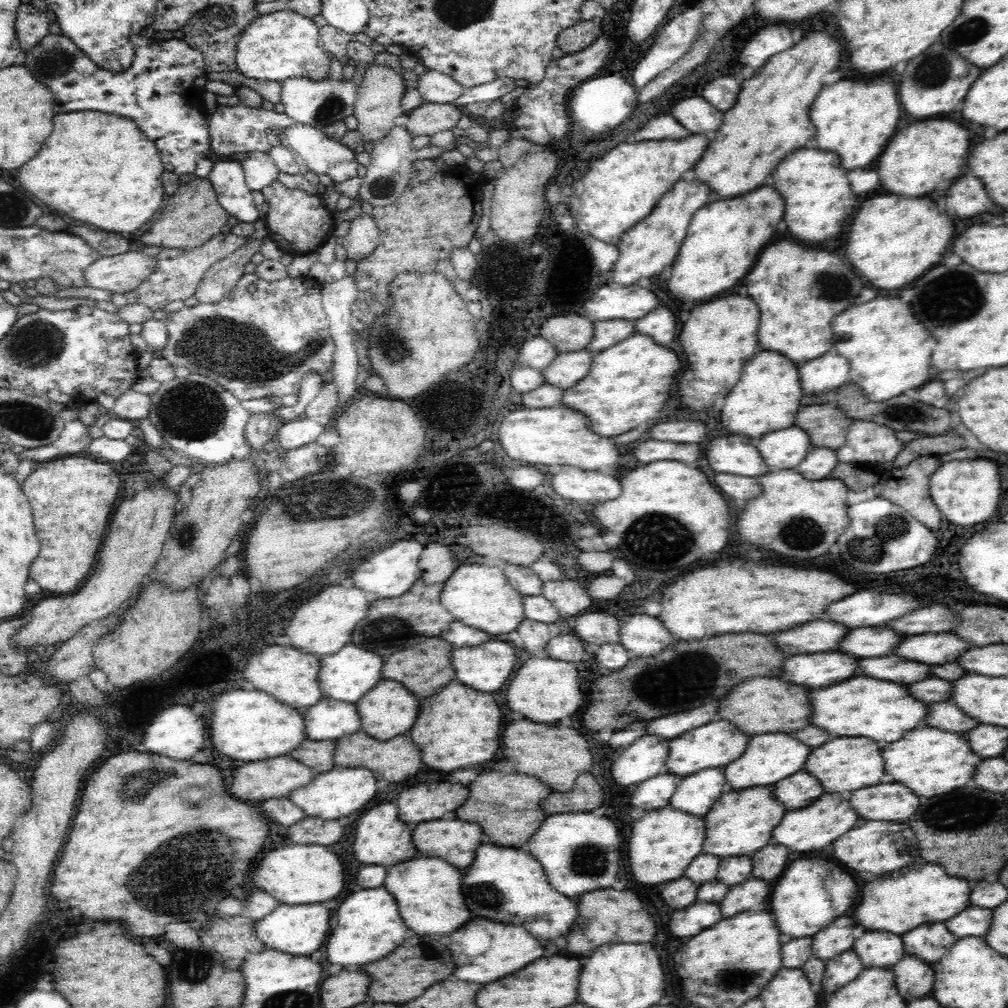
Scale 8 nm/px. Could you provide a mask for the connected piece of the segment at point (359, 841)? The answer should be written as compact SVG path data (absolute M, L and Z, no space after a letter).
M378 804L370 808L356 824L356 842L354 842L354 854L364 864L382 864L382 866L394 866L400 862L406 862L414 858L416 848L412 841L412 828L400 822L396 804Z

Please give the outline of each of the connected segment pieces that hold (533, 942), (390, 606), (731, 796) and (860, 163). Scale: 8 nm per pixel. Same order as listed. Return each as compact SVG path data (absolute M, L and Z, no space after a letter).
M472 918L470 924L458 928L448 936L452 940L448 948L452 950L458 966L454 976L464 982L494 982L508 974L514 974L516 970L544 956L544 946L534 936L530 936L528 930L524 930L522 926L492 922L486 918Z
M420 579L408 590L408 594L372 602L364 622L354 626L350 643L376 652L381 657L386 657L390 656L392 652L416 647L416 642L420 642L418 638L422 638L422 636L439 636L446 626L450 626L454 622L452 614L448 614L448 610L444 610L444 605L440 604L442 588L444 588L442 582L428 585Z
M754 786L748 790L736 791L726 789L703 818L706 840L702 852L720 858L752 854L770 844L772 830L780 824L784 814L784 804L774 798L774 792L768 786Z
M840 80L832 86L822 88L818 98L812 104L810 118L816 126L817 146L820 150L834 151L840 154L838 162L848 170L866 168L872 164L892 140L892 134L898 130L902 104L898 98L896 84L880 82L868 84L868 80Z

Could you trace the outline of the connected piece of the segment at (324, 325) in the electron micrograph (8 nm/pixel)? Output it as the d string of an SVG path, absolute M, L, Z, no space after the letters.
M244 273L237 281L236 286L230 292L229 296L221 302L214 304L199 303L193 307L184 307L183 309L169 313L169 319L164 321L166 331L168 331L168 342L161 348L162 358L170 362L174 368L180 367L180 370L190 370L192 373L202 374L214 379L229 390L240 400L260 400L268 396L288 396L288 394L299 394L304 374L316 371L318 374L324 374L333 365L333 354L335 353L335 344L333 338L329 336L329 320L322 306L322 290L323 284L314 278L304 275L303 277L284 278L284 280L276 280L268 282L258 277L256 273Z

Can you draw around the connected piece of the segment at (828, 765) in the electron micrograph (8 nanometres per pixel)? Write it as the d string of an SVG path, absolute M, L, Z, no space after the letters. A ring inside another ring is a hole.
M834 738L812 750L806 762L806 770L822 782L826 792L844 792L874 786L876 782L882 782L884 776L882 748L872 738Z

